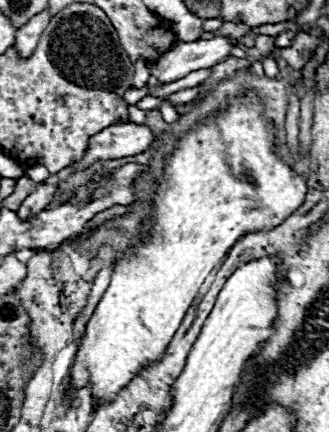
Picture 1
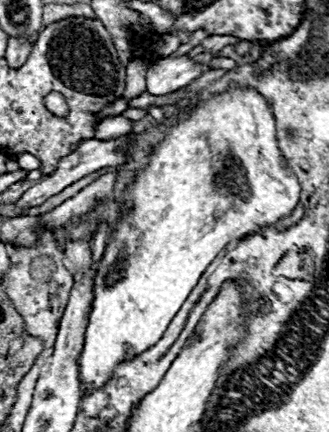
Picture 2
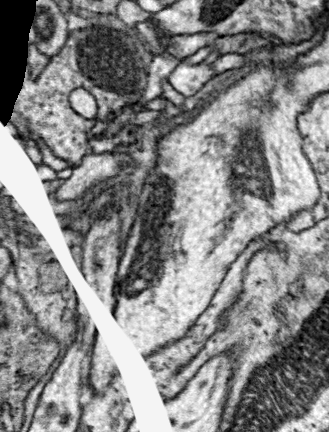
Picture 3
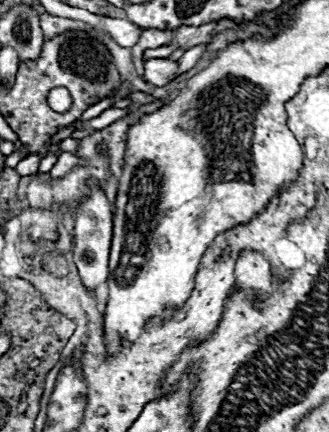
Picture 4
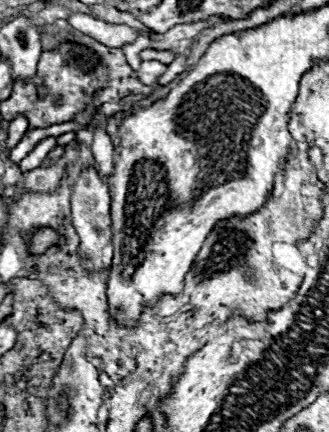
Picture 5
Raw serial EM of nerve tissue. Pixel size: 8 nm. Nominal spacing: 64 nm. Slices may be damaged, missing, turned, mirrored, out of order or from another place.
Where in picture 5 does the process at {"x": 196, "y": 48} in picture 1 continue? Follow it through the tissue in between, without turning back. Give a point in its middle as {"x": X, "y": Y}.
{"x": 150, "y": 71}

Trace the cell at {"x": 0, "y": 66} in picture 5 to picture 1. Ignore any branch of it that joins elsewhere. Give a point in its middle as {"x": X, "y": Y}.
{"x": 26, "y": 39}

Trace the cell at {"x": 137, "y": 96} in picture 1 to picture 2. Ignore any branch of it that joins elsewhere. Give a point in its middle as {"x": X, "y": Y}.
{"x": 119, "y": 106}

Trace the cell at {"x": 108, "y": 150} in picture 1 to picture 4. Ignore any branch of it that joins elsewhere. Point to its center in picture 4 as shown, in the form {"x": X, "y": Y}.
{"x": 65, "y": 163}

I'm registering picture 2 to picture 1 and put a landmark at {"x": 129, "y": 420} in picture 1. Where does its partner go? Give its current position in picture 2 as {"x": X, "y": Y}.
{"x": 110, "y": 427}

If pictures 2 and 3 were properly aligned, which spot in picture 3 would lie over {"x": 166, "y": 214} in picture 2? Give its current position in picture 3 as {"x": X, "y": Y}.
{"x": 191, "y": 215}

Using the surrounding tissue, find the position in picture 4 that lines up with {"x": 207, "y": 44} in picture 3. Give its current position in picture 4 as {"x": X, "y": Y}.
{"x": 183, "y": 36}

